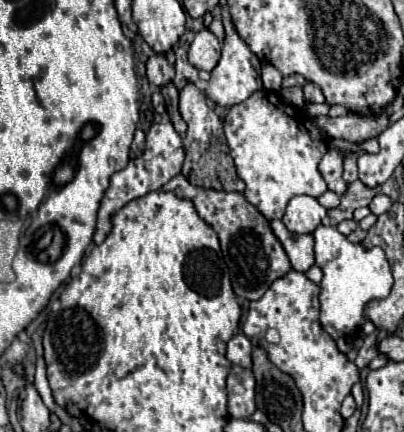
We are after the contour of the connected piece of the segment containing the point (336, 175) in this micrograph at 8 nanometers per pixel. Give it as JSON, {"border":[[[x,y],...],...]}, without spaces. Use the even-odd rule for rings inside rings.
{"border":[[[328,149],[328,153],[320,161],[320,173],[330,191],[342,195],[346,191],[346,181],[342,179],[342,157],[336,149]]]}

